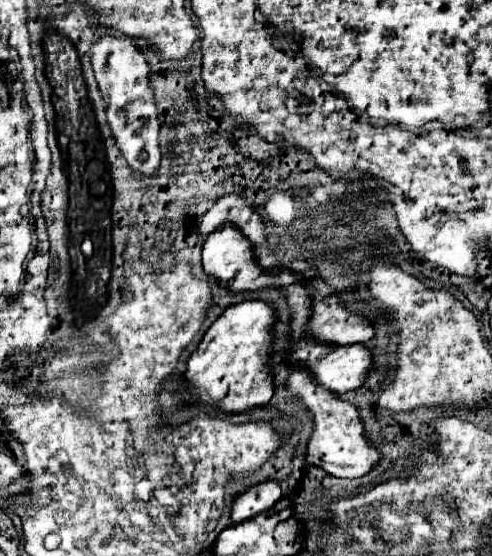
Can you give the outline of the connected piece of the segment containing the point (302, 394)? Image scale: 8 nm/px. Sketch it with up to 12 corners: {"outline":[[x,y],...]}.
{"outline":[[290,372],[286,390],[314,418],[308,464],[360,478],[380,454],[352,404]]}

